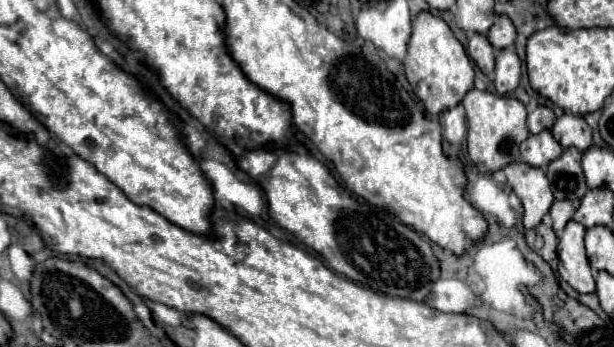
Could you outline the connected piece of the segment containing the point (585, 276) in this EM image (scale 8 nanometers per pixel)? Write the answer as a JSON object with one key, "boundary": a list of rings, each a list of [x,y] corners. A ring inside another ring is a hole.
{"boundary":[[[569,221],[559,233],[559,275],[579,293],[593,293],[595,281],[591,277],[591,267],[583,247],[585,227],[577,221]]]}

